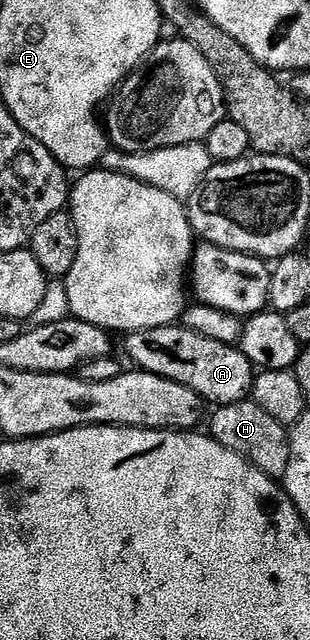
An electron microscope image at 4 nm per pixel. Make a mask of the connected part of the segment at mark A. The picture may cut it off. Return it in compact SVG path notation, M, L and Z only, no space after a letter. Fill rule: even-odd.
M182 324L133 330L125 333L123 338L124 350L135 369L174 380L193 390L205 403L225 406L243 402L252 393L252 361L236 346L218 344L218 340L210 340L210 336L190 332Z

